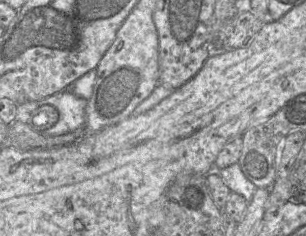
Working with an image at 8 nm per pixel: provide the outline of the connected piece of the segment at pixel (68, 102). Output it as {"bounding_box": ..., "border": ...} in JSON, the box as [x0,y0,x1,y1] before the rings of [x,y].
{"bounding_box":[37,89,88,136],"border":[[[70,89],[37,100],[40,105],[51,105],[58,111],[58,120],[41,132],[47,136],[58,136],[85,129],[85,109],[88,100],[76,96]]]}

